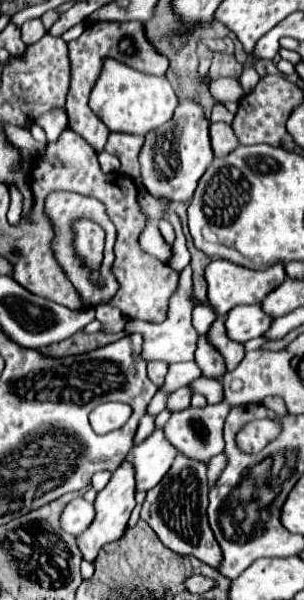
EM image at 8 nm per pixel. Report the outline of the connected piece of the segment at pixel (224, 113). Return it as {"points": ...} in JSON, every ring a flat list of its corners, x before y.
{"points":[[216,103,212,109,212,114,210,117,211,122,225,122,231,124,234,119,234,114,232,114,224,104]]}

